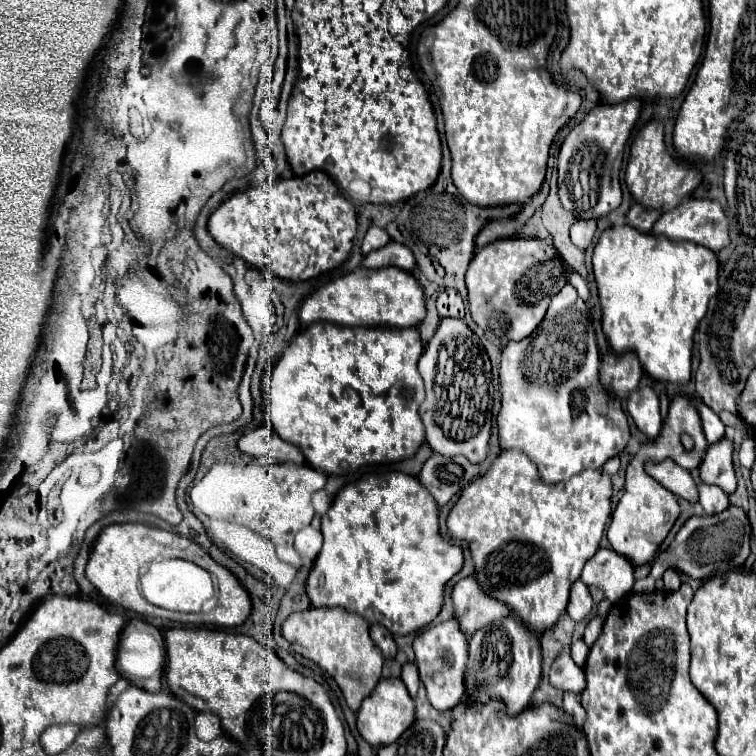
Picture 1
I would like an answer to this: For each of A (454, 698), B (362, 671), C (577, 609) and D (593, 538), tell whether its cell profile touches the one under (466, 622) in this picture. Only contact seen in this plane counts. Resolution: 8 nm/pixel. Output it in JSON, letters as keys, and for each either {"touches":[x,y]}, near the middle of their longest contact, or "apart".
{"A":{"touches":[460,628]},"B":"apart","C":"apart","D":{"touches":[491,596]}}

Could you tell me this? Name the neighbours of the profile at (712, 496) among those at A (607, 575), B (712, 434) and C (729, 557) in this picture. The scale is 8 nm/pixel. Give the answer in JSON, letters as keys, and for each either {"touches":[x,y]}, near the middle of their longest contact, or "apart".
{"A":"apart","B":"apart","C":{"touches":[718,512]}}

